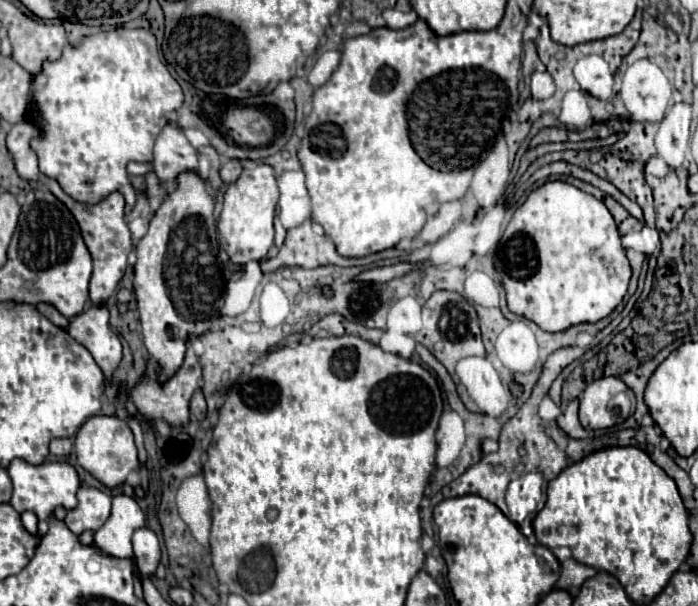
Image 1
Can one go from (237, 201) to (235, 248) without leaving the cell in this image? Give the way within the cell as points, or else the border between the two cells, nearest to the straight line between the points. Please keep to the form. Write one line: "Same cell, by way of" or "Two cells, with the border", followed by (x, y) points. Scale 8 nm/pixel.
Same cell, by way of (238, 225)

